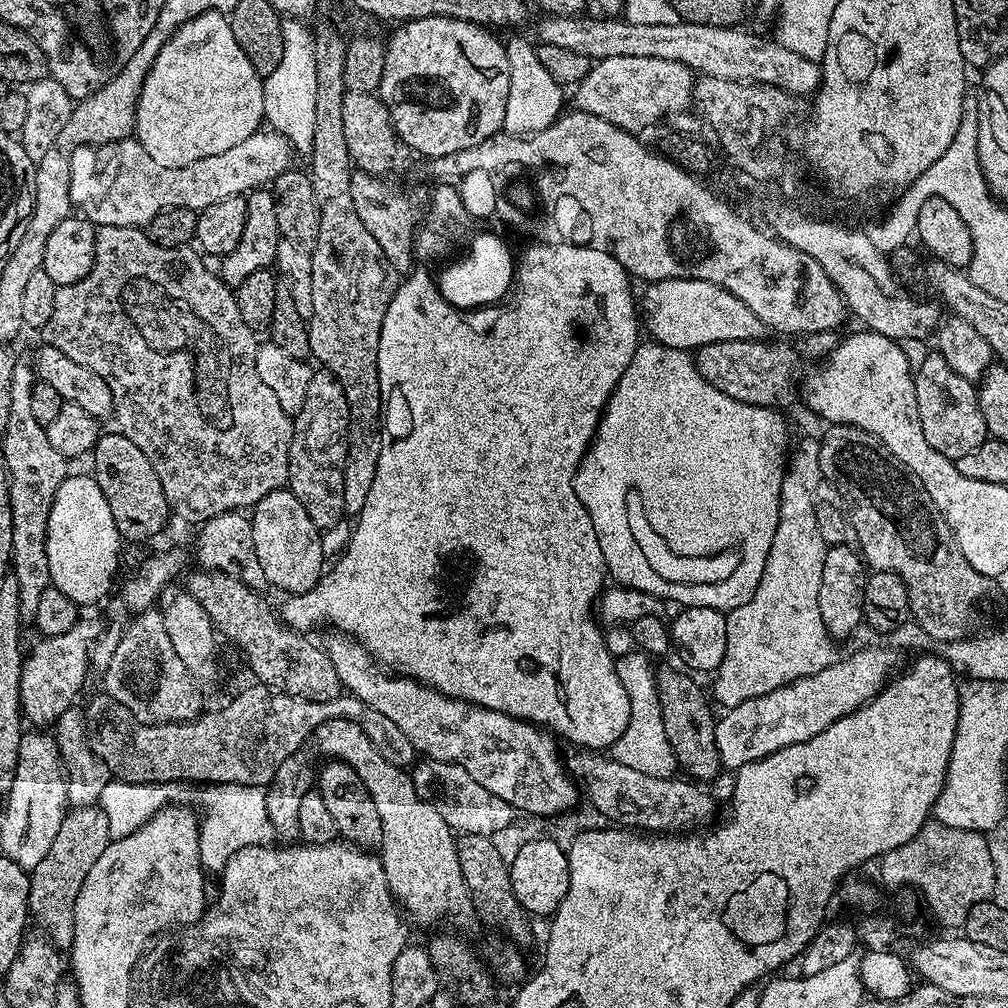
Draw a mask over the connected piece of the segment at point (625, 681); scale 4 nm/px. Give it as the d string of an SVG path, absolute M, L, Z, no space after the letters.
M631 651L625 656L615 657L616 673L622 686L626 686L626 698L630 698L630 722L619 742L612 745L610 755L613 760L622 762L622 766L631 766L650 778L666 778L677 771L678 765L670 742L666 742L666 730L662 726L654 664L645 653Z

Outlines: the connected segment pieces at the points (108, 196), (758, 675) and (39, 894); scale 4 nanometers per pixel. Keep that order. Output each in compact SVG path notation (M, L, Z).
M261 130L250 134L242 142L235 144L231 150L223 154L210 154L210 158L202 158L198 162L190 162L190 166L158 166L150 154L134 138L119 140L113 144L93 146L82 144L72 151L70 160L70 198L73 205L84 204L83 215L96 226L130 226L138 228L147 226L156 215L170 211L172 208L190 208L199 210L214 202L222 202L225 198L244 196L271 185L278 174L289 171L293 167L294 149L291 141L275 130Z
M819 439L804 440L791 449L784 466L782 494L778 510L778 530L774 530L774 542L770 546L770 558L766 558L766 570L762 570L762 582L754 590L750 602L742 602L726 615L726 654L714 673L711 695L716 695L717 705L741 704L755 696L770 694L782 686L792 684L798 678L818 674L838 659L837 641L826 630L822 613L818 611L818 586L822 586L822 562L826 545L822 534L818 534L818 518L814 518L814 494L822 482L820 475Z
M98 806L90 808L72 808L58 826L58 834L50 846L46 858L38 866L30 869L29 913L44 927L43 935L56 945L57 949L71 949L74 938L74 902L78 902L78 890L90 874L90 866L98 862L102 850L106 850L112 839L110 826L106 823L106 814Z

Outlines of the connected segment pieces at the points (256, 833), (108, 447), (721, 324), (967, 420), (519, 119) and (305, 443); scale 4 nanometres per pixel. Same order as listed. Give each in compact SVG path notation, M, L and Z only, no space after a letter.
M220 783L209 785L208 794L200 790L196 794L197 802L202 806L200 809L199 830L199 860L201 869L214 876L223 873L226 862L230 860L239 850L248 849L250 846L267 847L276 838L273 824L270 822L268 810L266 810L266 786L246 786L240 783Z
M119 430L111 431L105 431L91 450L90 475L98 482L102 494L106 494L121 541L133 540L140 544L167 526L170 509L166 494L162 494L162 482L158 482L158 474L154 474L154 466L150 466L150 458L146 458L146 454L142 454L142 450L138 450L138 446Z
M670 278L651 281L640 297L643 329L655 343L690 352L716 341L768 340L771 328L740 298L724 287L702 279Z
M938 354L931 355L926 357L924 365L918 368L922 434L926 434L926 442L930 442L930 446L934 446L934 450L938 450L938 454L942 454L946 459L955 462L958 458L962 458L962 454L975 450L977 446L982 446L984 440L989 439L986 418L982 418L977 385L973 381L962 378L962 374L954 374L954 370L950 370L950 366L946 364L946 358L942 358Z
M516 36L506 44L506 58L510 58L510 94L506 98L506 121L516 134L541 132L555 124L562 115L565 89L538 62L536 44L531 39Z
M317 369L310 378L302 410L293 417L287 485L321 532L336 527L345 515L342 489L348 436L349 406L342 386L327 369Z

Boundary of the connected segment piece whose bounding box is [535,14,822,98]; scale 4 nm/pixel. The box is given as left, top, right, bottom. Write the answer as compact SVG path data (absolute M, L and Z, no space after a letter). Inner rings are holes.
M588 14L574 16L549 15L536 28L535 39L550 46L575 50L593 62L606 58L666 58L682 62L693 73L727 80L742 80L772 84L797 98L811 97L820 86L821 65L810 58L798 58L775 39L755 36L744 26L694 26L678 23L674 26L634 26L622 18L591 20Z

